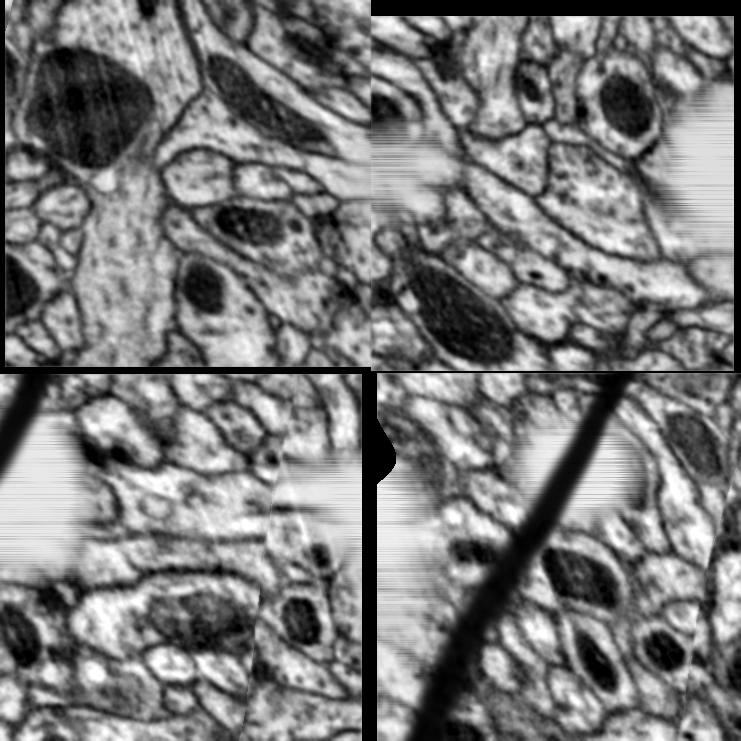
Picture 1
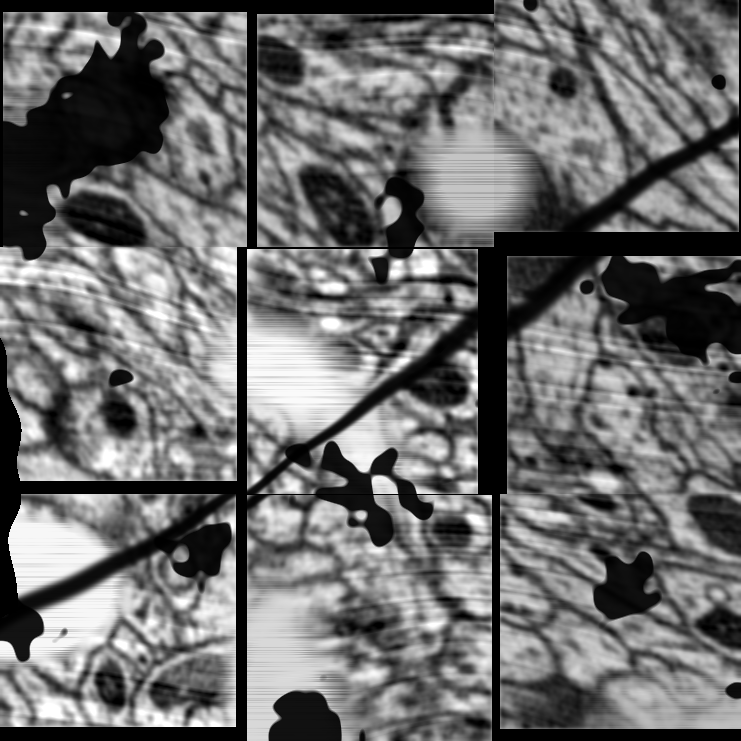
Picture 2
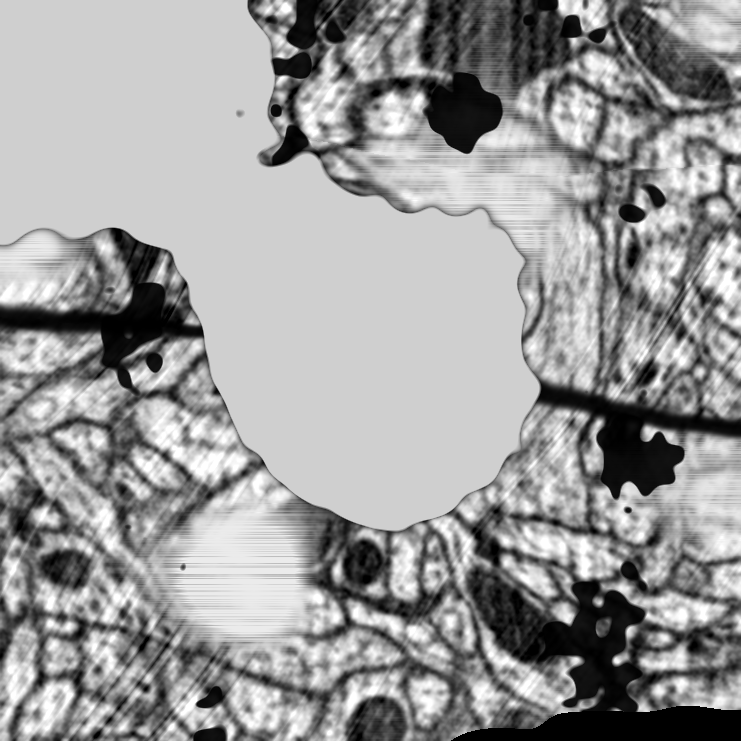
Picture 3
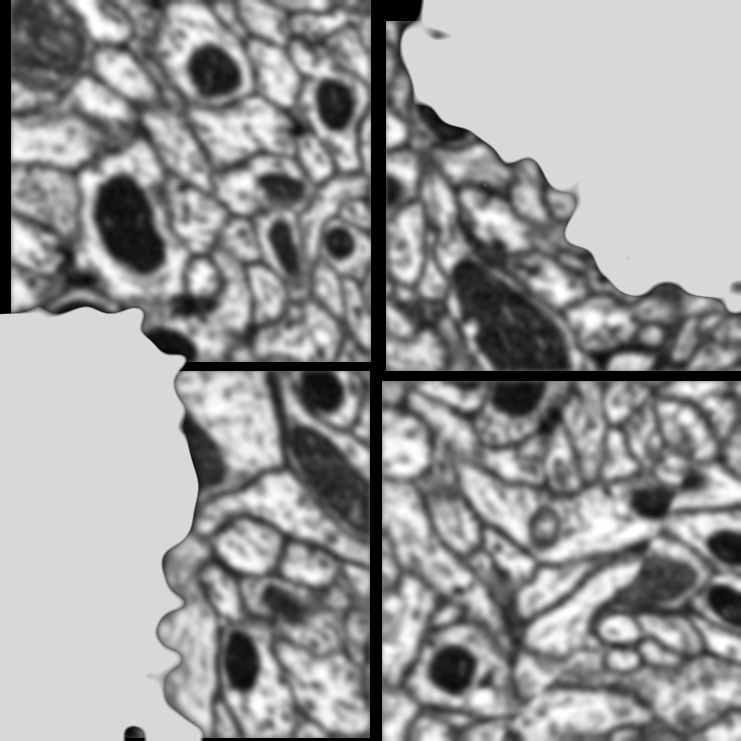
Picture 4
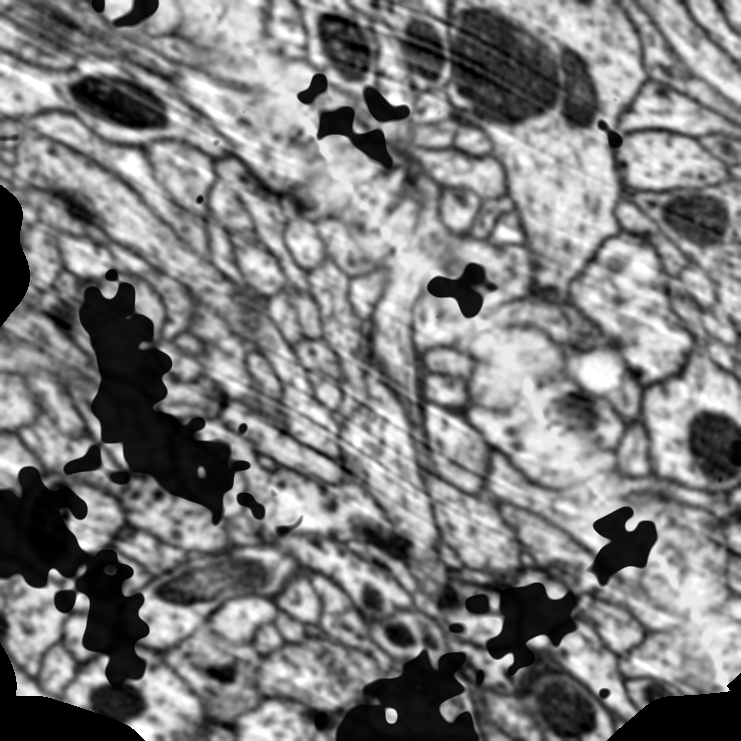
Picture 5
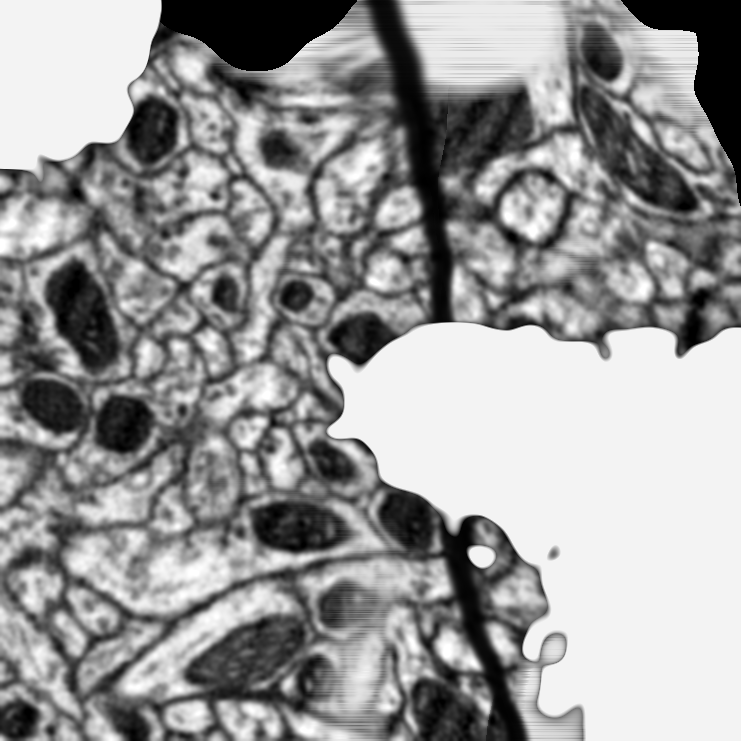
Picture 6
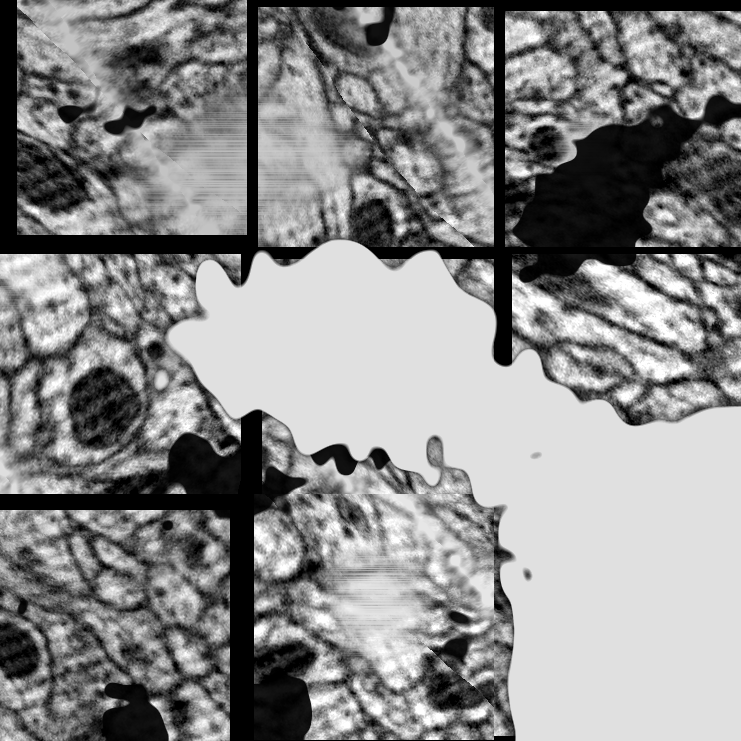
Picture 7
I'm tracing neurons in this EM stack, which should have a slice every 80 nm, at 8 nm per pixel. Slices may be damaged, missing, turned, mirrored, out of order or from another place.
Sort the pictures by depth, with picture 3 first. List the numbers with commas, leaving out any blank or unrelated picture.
3, 6, 4, 1, 7, 2, 5

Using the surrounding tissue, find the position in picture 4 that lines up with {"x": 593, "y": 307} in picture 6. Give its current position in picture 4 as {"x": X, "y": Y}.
{"x": 293, "y": 622}

